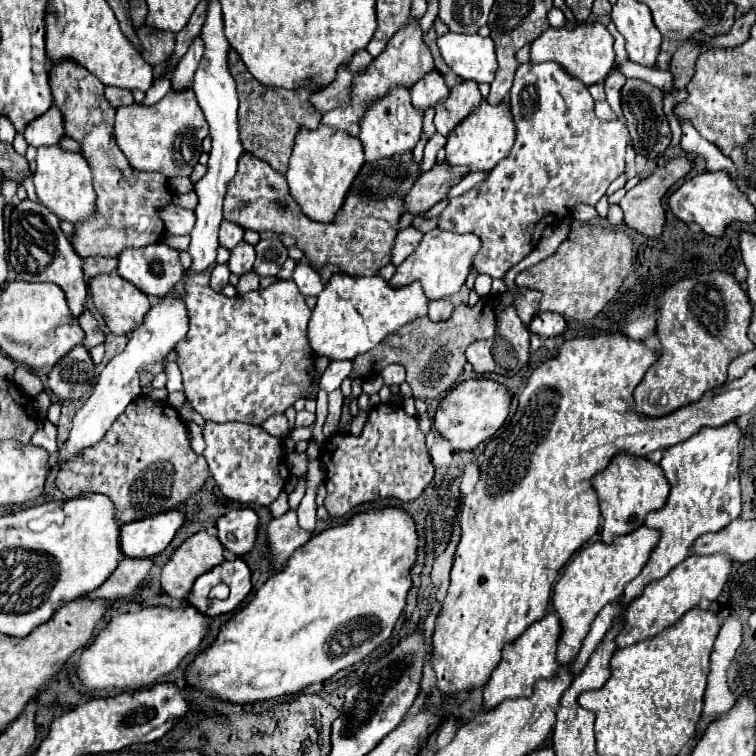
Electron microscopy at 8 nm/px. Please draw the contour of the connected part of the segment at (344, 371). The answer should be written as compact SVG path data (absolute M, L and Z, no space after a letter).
M345 360L345 361L333 361L323 373L323 377L321 377L321 383L319 383L319 387L323 389L323 391L327 391L327 393L331 393L331 391L335 391L339 385L341 385L341 381L345 379L345 377L349 376L353 365L353 360Z

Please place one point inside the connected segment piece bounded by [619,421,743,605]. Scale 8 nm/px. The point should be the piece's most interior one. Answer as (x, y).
(705, 496)

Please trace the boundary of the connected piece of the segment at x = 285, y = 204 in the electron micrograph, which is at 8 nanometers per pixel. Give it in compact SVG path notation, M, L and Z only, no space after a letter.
M243 153L239 159L239 169L227 187L223 219L251 231L291 235L313 267L337 265L347 275L377 275L377 271L391 261L397 221L405 213L403 197L413 187L417 177L417 163L411 161L409 153L397 155L393 159L379 159L377 163L365 163L355 177L355 183L351 185L347 201L335 223L323 225L307 219L301 213L299 205L289 195L289 187L283 175L275 173L265 161Z

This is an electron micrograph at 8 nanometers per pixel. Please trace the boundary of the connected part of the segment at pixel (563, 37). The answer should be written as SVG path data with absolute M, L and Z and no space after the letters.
M599 21L581 23L575 29L549 27L531 43L531 51L529 51L529 63L543 63L543 61L559 63L571 77L579 79L587 87L601 83L615 63L613 37L607 31L607 27Z

